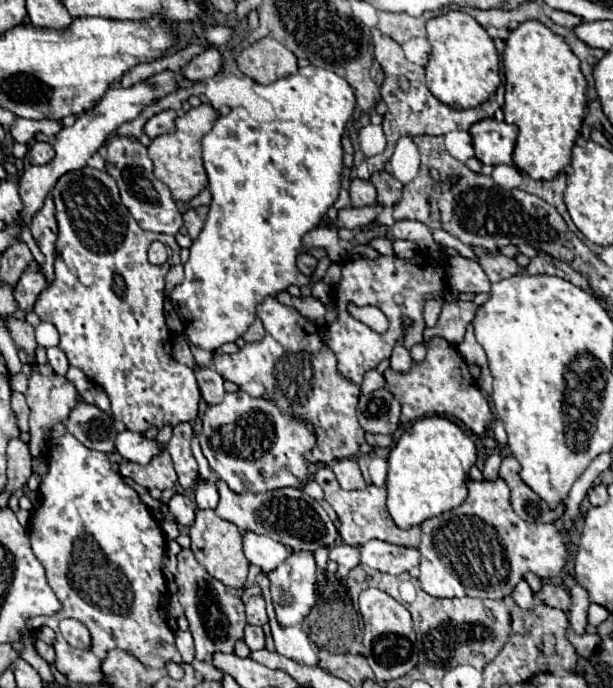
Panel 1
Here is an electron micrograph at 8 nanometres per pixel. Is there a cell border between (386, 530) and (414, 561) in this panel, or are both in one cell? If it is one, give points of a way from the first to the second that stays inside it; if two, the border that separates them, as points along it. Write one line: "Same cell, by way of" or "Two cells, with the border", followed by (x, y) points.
Two cells, with the border (361, 548), (366, 543), (368, 543), (368, 541), (374, 539), (387, 541), (391, 544), (403, 545), (407, 548), (418, 548)

